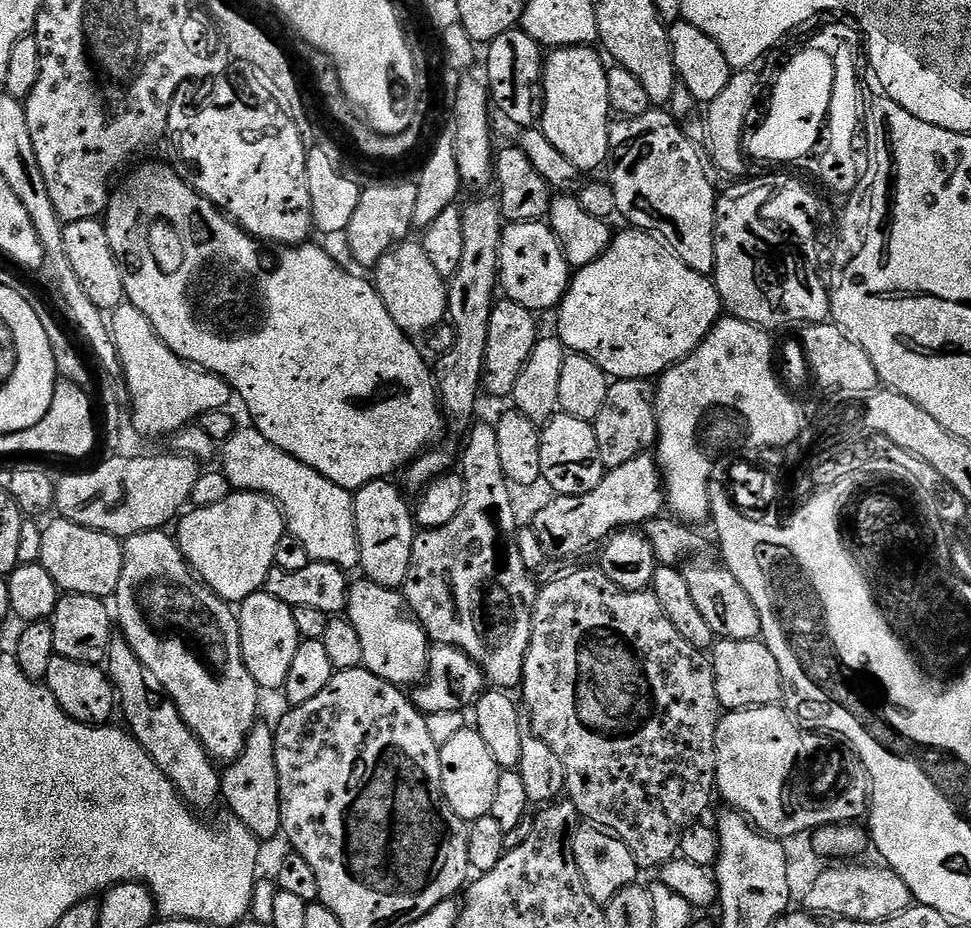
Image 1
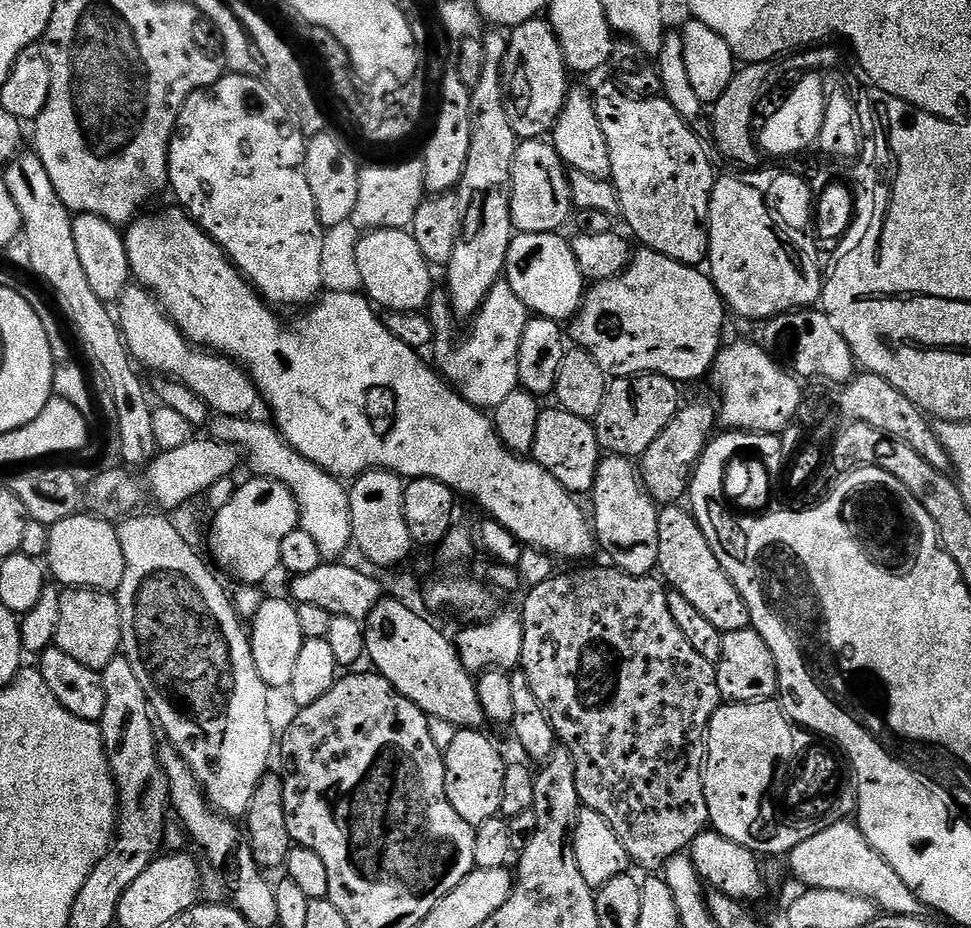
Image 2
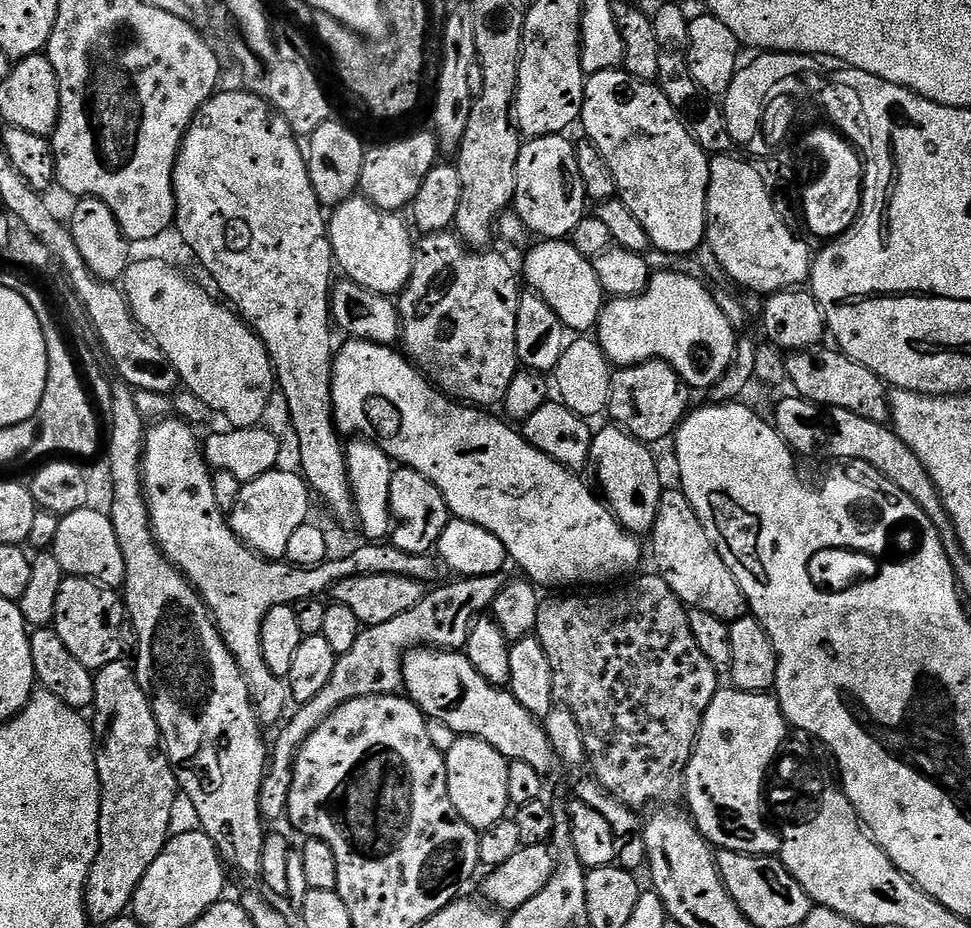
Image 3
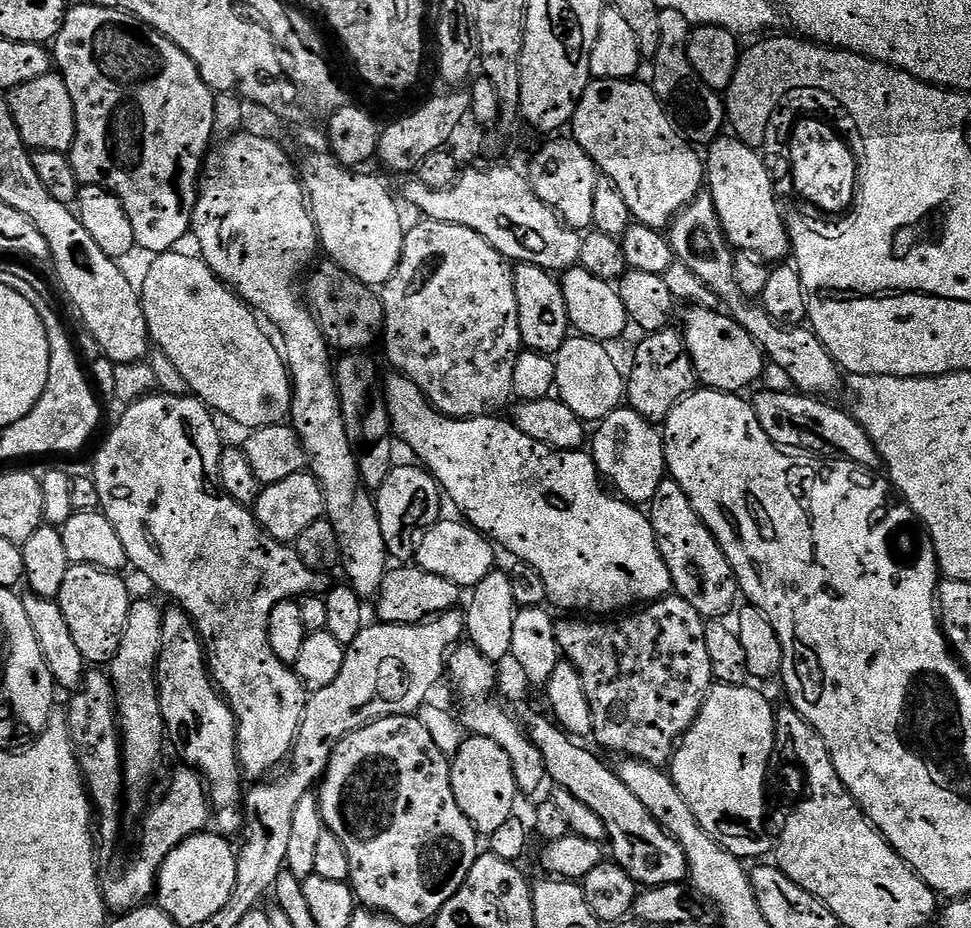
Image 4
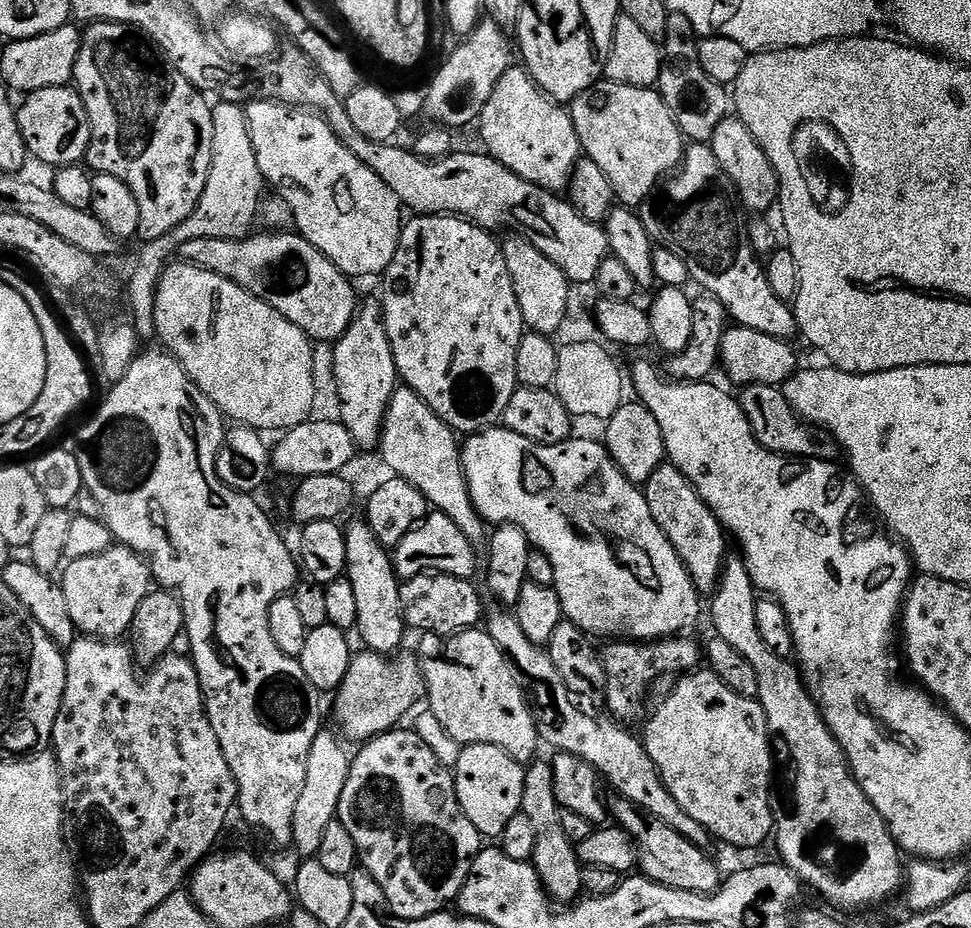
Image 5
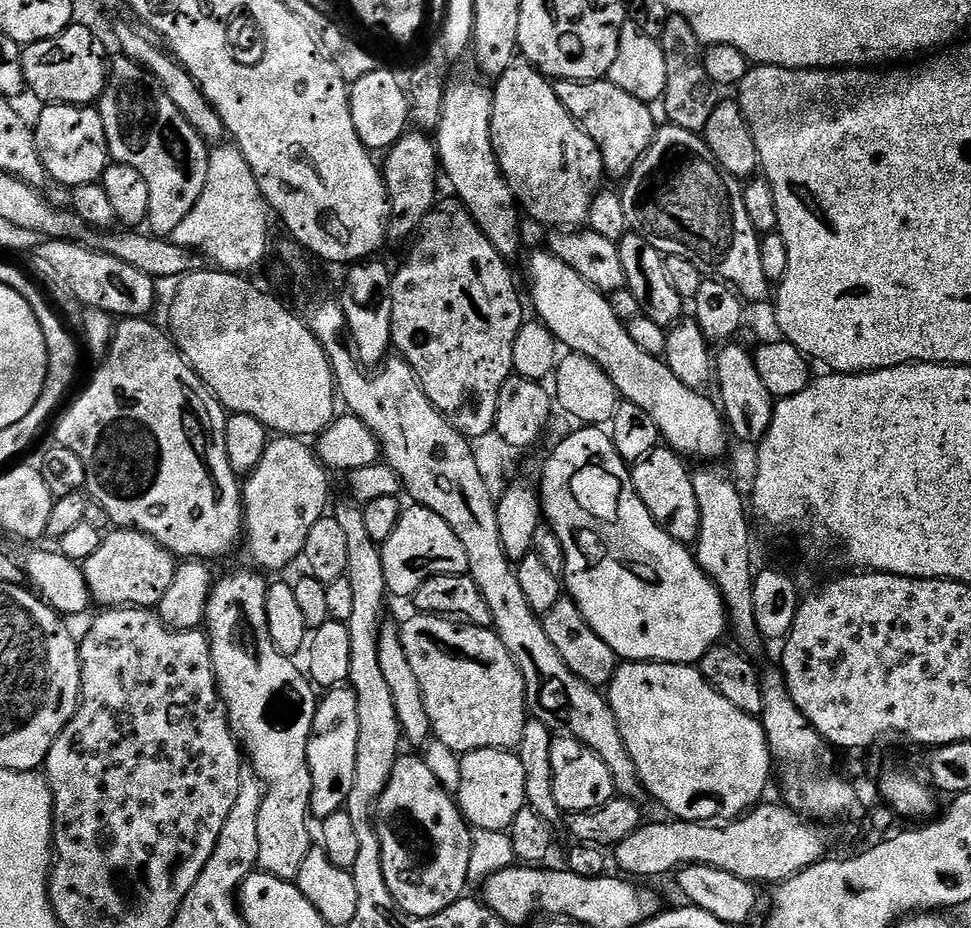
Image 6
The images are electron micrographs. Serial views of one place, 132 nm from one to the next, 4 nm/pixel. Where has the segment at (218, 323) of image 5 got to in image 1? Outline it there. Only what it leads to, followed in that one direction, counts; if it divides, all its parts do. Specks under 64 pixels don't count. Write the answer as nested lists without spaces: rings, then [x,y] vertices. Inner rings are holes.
[[[119,304],[110,314],[112,341],[118,350],[122,381],[132,399],[132,424],[144,436],[171,437],[179,428],[191,425],[206,410],[227,409],[234,400],[232,387],[213,372],[187,364],[174,354],[150,326],[150,318],[132,304]]]

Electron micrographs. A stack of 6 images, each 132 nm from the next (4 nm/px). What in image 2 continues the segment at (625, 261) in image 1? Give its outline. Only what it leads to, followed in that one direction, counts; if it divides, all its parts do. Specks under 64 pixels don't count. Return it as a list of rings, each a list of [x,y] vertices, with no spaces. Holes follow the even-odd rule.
[[[641,247],[622,272],[609,280],[593,283],[584,293],[580,311],[571,321],[570,336],[589,352],[605,374],[612,378],[642,376],[653,372],[677,382],[700,380],[712,371],[724,336],[726,305],[707,271],[690,264],[679,264],[666,254]]]

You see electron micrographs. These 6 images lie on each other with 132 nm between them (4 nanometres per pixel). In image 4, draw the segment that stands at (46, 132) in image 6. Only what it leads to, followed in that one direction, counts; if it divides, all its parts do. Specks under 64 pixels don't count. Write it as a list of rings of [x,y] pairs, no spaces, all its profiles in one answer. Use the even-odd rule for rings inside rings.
[[[55,71],[47,72],[42,78],[34,78],[34,82],[26,82],[11,89],[6,99],[10,114],[18,126],[18,134],[26,147],[38,152],[54,150],[65,154],[71,153],[72,143],[76,137],[76,115],[70,90],[60,75]]]

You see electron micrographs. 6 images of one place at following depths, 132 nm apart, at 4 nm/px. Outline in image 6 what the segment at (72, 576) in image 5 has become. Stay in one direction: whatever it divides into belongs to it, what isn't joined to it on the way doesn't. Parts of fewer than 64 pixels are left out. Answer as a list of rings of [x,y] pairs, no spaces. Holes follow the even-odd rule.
[[[112,530],[101,539],[98,550],[94,550],[90,558],[83,560],[82,567],[93,605],[101,604],[99,607],[104,610],[109,608],[152,610],[162,602],[166,590],[170,590],[178,560],[145,532]]]

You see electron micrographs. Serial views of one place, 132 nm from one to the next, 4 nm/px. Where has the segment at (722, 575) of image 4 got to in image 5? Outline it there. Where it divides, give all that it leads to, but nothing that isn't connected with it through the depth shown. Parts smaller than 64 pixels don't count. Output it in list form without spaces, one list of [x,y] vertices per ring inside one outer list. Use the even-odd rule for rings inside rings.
[[[665,462],[658,470],[654,470],[654,474],[650,474],[650,478],[642,485],[642,491],[646,506],[650,506],[650,514],[654,514],[654,522],[658,522],[670,546],[674,546],[678,558],[684,563],[694,582],[696,591],[701,594],[715,592],[720,583],[720,571],[724,569],[724,551],[729,544],[726,529],[720,525],[719,518],[708,509],[706,502],[702,502],[698,490],[694,490],[686,474],[682,474],[682,470],[675,468],[671,462]]]

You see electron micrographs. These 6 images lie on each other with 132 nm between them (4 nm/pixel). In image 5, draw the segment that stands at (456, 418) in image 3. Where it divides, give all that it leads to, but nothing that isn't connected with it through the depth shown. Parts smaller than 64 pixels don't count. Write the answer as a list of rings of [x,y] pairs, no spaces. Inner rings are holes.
[[[497,426],[469,435],[460,449],[460,461],[477,516],[492,526],[518,526],[533,549],[550,558],[564,619],[593,638],[605,636],[608,642],[667,640],[695,626],[700,616],[701,593],[696,591],[674,546],[654,522],[643,491],[624,477],[599,439],[573,438],[560,444],[539,444]]]

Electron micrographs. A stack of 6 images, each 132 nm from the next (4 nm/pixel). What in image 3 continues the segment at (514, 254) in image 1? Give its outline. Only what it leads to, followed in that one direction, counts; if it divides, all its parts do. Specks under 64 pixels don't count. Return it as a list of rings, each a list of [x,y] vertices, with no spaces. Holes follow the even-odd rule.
[[[541,239],[534,244],[527,249],[529,252],[524,256],[523,283],[531,291],[538,293],[546,306],[554,310],[554,314],[558,314],[565,329],[572,331],[573,328],[576,334],[587,333],[584,332],[587,328],[588,331],[595,329],[606,303],[606,293],[598,282],[595,263],[589,257],[578,254],[578,250],[574,250],[574,246],[567,239]]]

